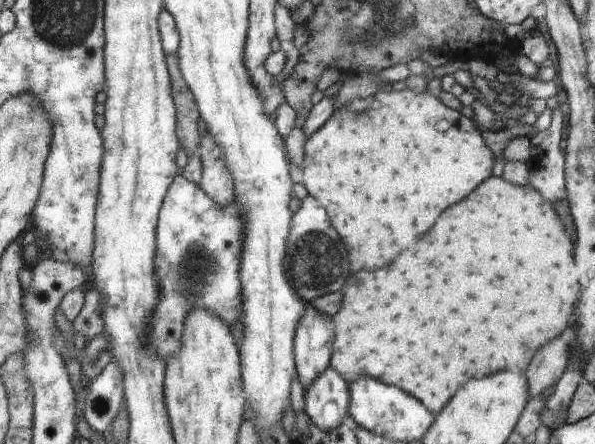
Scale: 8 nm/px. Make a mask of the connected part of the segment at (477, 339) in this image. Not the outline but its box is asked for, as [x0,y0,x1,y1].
[330,176,579,416]

